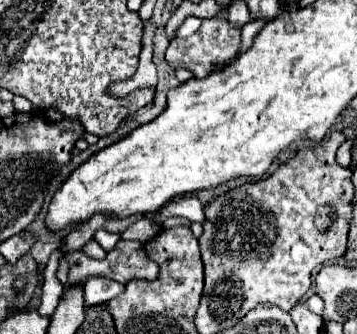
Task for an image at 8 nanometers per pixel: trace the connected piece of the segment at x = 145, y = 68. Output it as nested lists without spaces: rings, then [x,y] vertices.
[[[147,20],[145,22],[145,32],[143,32],[143,48],[141,48],[141,62],[139,62],[139,70],[135,72],[135,76],[127,82],[119,82],[119,86],[111,86],[109,92],[113,92],[115,96],[125,96],[131,90],[137,88],[151,88],[157,84],[157,70],[153,64],[153,38],[157,34],[157,26]]]

